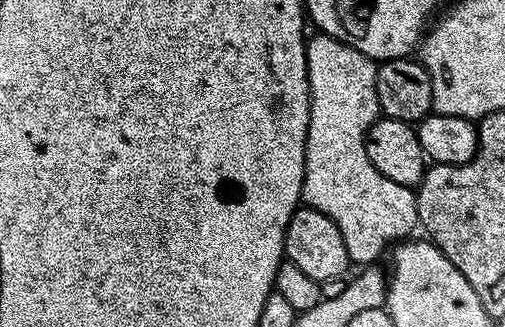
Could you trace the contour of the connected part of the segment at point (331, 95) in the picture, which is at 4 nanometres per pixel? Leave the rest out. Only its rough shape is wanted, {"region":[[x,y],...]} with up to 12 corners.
{"region":[[307,38],[303,204],[368,267],[418,229],[366,155],[377,62]]}

